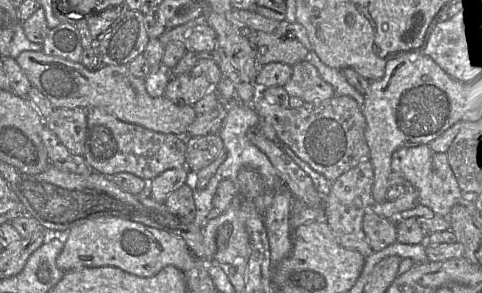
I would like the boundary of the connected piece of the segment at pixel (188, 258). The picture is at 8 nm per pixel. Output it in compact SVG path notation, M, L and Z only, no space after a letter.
M103 216L87 220L67 232L56 264L63 272L79 267L113 266L139 277L152 277L168 265L185 271L192 261L193 254L183 238L122 217Z

